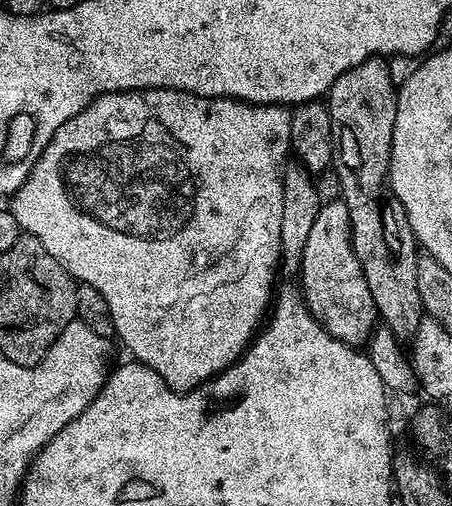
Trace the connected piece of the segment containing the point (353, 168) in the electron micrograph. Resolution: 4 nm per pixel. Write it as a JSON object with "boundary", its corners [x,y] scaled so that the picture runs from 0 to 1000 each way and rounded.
{"boundary":[[[845,113],[819,115],[790,134],[772,134],[732,168],[719,188],[723,219],[732,231],[741,308],[737,338],[750,350],[750,375],[759,401],[772,411],[777,437],[777,480],[781,498],[808,538],[808,553],[816,561],[816,577],[825,585],[830,619],[845,642],[865,650],[865,658],[883,672],[916,668],[931,632],[940,625],[929,579],[923,577],[923,480],[918,460],[909,457],[905,435],[896,427],[896,411],[865,381],[861,330],[865,326],[865,279],[878,229],[878,162],[863,142],[858,125]]]}

